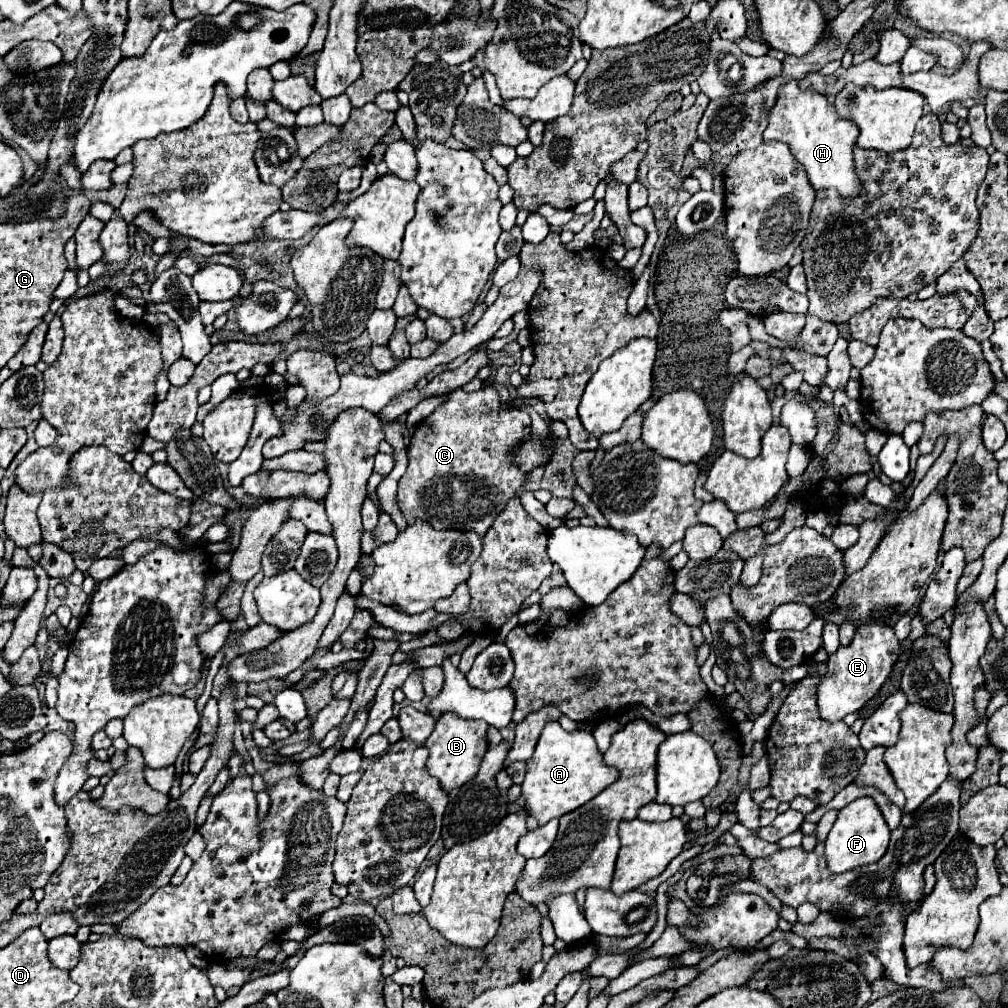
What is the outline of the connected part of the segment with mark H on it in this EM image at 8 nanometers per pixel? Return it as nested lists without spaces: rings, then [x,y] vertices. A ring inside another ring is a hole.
[[[797,81],[781,85],[775,107],[769,113],[769,125],[763,133],[763,141],[783,141],[789,145],[793,157],[803,165],[811,187],[819,191],[835,189],[843,199],[851,199],[861,189],[861,179],[855,169],[853,149],[859,137],[855,123],[839,119],[835,107],[825,95],[799,89]]]

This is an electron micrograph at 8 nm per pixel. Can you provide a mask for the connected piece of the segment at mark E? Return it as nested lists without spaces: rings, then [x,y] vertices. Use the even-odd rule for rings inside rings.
[[[871,621],[857,627],[853,641],[847,647],[839,647],[827,659],[827,673],[817,685],[817,709],[825,721],[841,721],[849,713],[857,713],[885,683],[893,663],[901,653],[899,641],[891,627],[883,621]]]

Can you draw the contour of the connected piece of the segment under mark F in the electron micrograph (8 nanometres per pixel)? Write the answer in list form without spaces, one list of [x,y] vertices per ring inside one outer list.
[[[859,797],[851,801],[851,805],[845,805],[827,839],[825,839],[825,857],[827,857],[827,867],[831,873],[845,873],[861,865],[869,865],[879,861],[889,845],[889,827],[883,821],[883,815],[879,813],[879,807],[875,805],[873,797]]]

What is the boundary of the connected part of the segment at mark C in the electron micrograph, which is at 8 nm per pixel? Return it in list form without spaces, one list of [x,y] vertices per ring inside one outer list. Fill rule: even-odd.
[[[485,385],[479,391],[467,393],[463,389],[455,389],[447,395],[443,405],[439,405],[431,415],[427,415],[415,429],[411,443],[407,447],[409,467],[399,481],[397,489],[397,505],[407,519],[413,523],[415,519],[427,521],[433,529],[459,529],[459,531],[475,531],[479,537],[487,533],[495,517],[505,509],[507,501],[527,483],[529,473],[521,471],[515,463],[515,451],[531,437],[531,417],[517,409],[503,405],[499,399],[499,391],[493,385]],[[497,455],[503,465],[495,471],[495,467],[483,467],[481,457]]]

